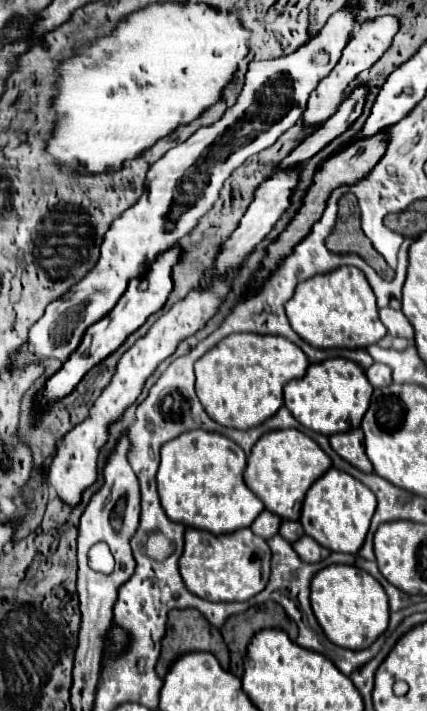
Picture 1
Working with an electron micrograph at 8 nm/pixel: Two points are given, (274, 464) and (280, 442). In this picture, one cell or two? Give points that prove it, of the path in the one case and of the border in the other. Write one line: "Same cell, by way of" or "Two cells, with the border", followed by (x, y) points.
Same cell, by way of (283, 457)

